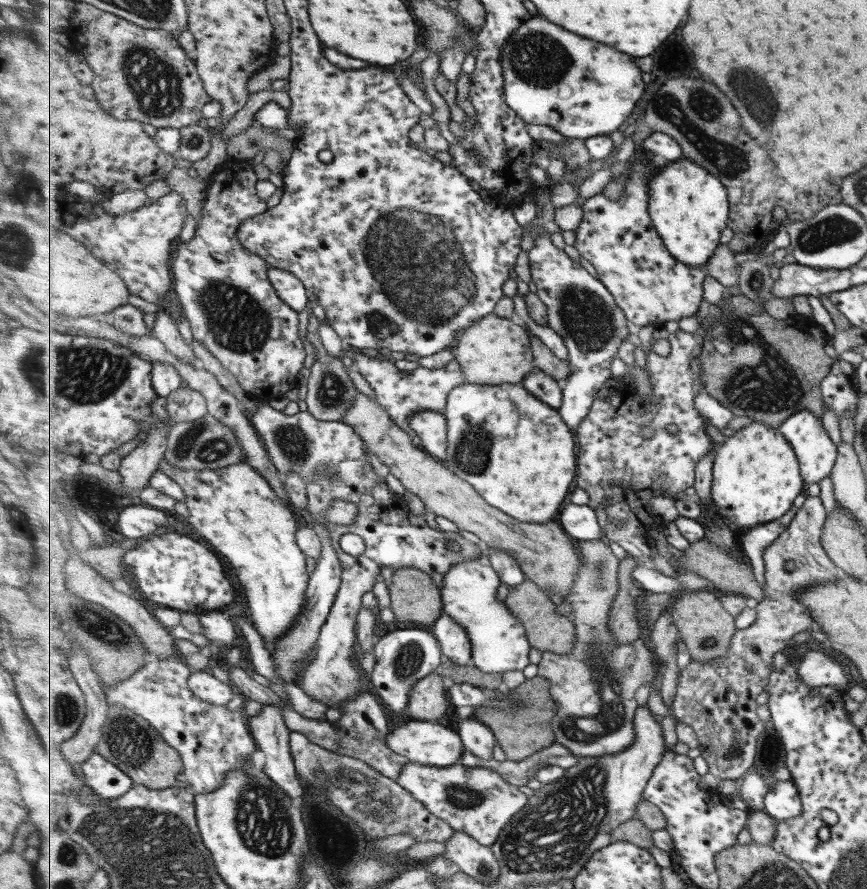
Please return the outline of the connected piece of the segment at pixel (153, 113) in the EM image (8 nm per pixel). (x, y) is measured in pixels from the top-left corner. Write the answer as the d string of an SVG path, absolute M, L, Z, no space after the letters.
M73 2L72 4L62 8L67 13L68 28L66 29L66 32L70 36L73 46L82 52L83 58L85 58L86 62L93 70L94 78L91 88L95 91L95 95L98 97L102 108L105 109L107 113L118 118L118 120L137 120L144 124L150 124L153 127L156 127L157 130L159 128L180 129L185 126L192 126L193 124L203 122L203 108L205 108L209 102L213 101L214 98L206 92L203 80L198 74L198 65L190 57L190 54L182 48L182 45L178 42L176 36L173 36L172 33L163 29L145 28L142 25L131 22L130 20L125 20L123 17L115 16L115 14L111 14L111 12L105 12L88 2Z

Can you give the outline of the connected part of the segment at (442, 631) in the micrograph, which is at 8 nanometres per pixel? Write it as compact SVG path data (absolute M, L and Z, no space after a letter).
M443 612L432 625L432 629L445 658L460 666L473 664L471 638L467 636L467 629L457 619Z

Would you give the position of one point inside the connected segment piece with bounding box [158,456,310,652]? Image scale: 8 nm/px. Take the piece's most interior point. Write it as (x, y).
(236, 509)

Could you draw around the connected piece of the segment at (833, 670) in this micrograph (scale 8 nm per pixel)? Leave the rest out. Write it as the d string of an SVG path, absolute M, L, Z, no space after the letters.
M806 650L803 661L799 664L801 680L812 687L832 685L844 686L847 678L843 668L819 651Z

